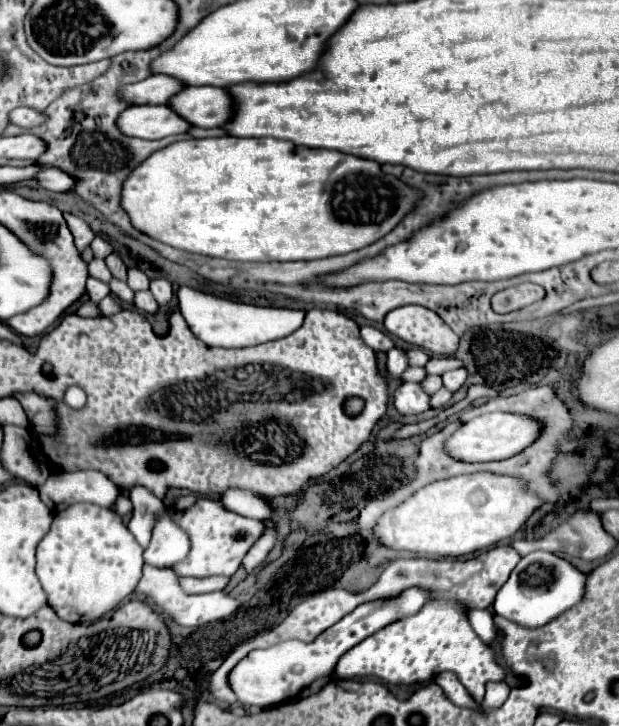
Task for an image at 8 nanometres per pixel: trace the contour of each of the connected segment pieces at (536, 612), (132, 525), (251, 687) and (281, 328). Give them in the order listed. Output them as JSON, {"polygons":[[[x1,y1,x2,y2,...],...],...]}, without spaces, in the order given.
{"polygons":[[[532,552,518,562,508,582,498,590,494,612,528,628,544,626,564,610,580,602,584,594,584,580,586,574,576,570,570,562,550,552]],[[141,486,133,488,129,497,133,504,133,513,128,522,128,530,136,536,140,546,146,548,151,540,152,530,165,509,165,505,161,499]],[[408,588,394,598,380,598,358,606,354,612,344,616,338,624,330,626,324,634,320,634,314,642,306,644,300,640,286,640,286,642,274,644,272,648,252,650,246,658,242,658,242,662,238,662,238,666,234,666,234,672,228,674,228,686,234,690,242,706,268,708,268,706,276,706,280,702,292,700,312,680,332,674,338,658,344,652,348,652,352,646,360,644,364,638,382,630,390,622,398,622,402,618,418,614,418,610,422,610,422,606,428,600,430,600,428,590]],[[182,286,178,290,178,306,192,334,196,334,196,338,200,338,204,344,220,346,220,348,248,348,270,340,278,340,298,330,304,320,302,310,260,308,250,304,238,304,238,302,230,302,224,298,198,292,188,286]]]}

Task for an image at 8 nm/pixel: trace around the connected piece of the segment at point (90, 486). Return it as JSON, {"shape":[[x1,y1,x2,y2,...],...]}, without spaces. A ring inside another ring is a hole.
{"shape":[[78,470,78,472,56,472,52,474,40,490,42,502,52,510,90,502,102,508,112,508,120,490,98,470]]}

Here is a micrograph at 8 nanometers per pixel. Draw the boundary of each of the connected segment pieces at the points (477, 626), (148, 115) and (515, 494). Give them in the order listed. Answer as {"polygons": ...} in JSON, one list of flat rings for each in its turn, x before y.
{"polygons":[[[472,608,472,610,468,610,466,616,468,616,468,622,472,624,474,632,476,632,486,644,490,644,490,642,496,638,490,610,478,610,478,608]],[[130,106,118,116,118,128,130,138,160,140,186,132,190,124,168,106]],[[476,472,432,482,408,500,390,508,374,526,374,540,390,550,426,554,432,558,464,556,510,538,542,502,524,490,522,480]]]}

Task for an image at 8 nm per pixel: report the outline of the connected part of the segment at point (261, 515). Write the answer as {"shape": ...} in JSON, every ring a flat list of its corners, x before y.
{"shape":[[226,490,222,494,222,502,228,510,246,518,254,518,254,520,270,518,270,508,260,494,254,494,248,490]]}

